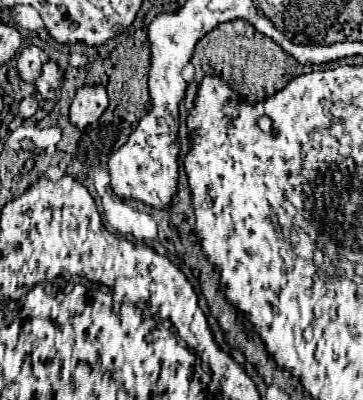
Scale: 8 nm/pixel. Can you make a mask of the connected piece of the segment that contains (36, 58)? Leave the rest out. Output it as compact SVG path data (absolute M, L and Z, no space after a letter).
M35 44L27 46L21 50L19 54L19 60L17 60L17 70L19 70L19 76L25 80L25 82L35 82L37 76L41 74L41 64L43 64L43 52L41 48L37 48Z

